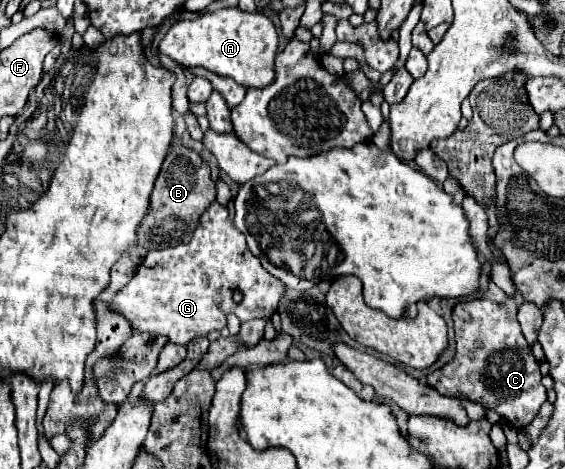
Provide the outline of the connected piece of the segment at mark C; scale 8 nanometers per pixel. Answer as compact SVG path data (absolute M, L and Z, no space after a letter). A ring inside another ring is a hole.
M488 279L484 297L458 303L452 309L456 353L442 369L428 375L428 385L446 397L466 395L488 405L514 429L524 429L546 403L546 387L540 383L540 365L516 321L516 309L516 297L506 295L492 279Z

